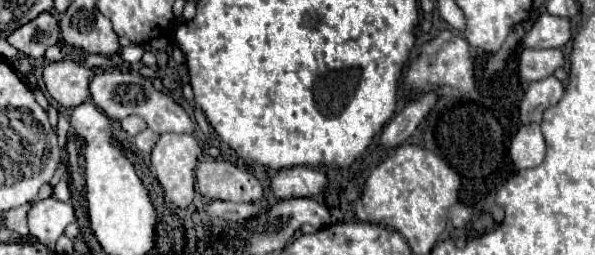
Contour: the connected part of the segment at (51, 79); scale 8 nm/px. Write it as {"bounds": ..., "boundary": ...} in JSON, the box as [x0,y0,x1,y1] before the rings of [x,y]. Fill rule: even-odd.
{"bounds":[43,59,93,109],"boundary":[[[71,59],[49,63],[43,69],[43,81],[49,97],[67,109],[77,107],[91,97],[89,81],[93,75],[93,69],[87,69]]]}

